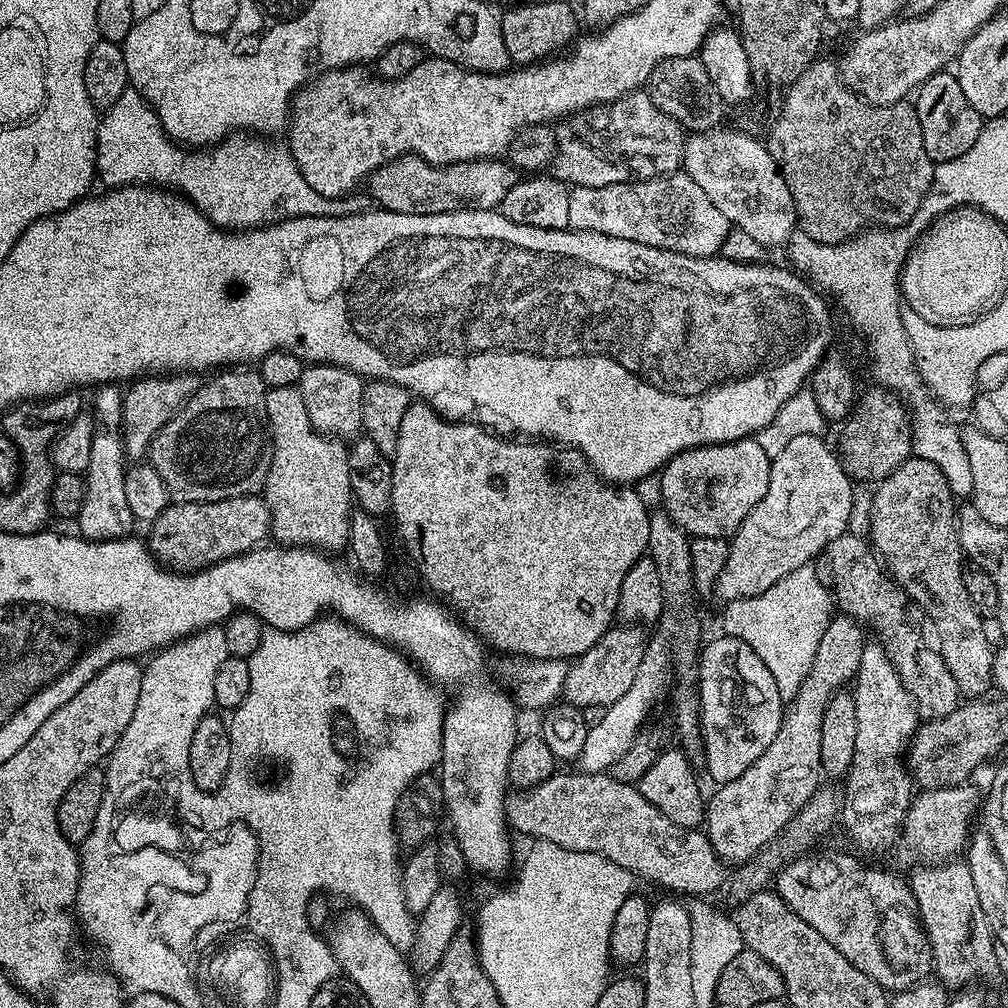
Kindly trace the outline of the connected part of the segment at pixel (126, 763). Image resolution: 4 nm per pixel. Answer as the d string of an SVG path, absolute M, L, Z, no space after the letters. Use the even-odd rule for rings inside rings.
M223 627L206 628L180 641L157 651L147 661L147 668L172 668L176 664L176 672L172 672L172 684L147 684L142 682L142 694L138 694L138 706L134 710L134 718L130 718L130 726L122 734L119 744L106 762L114 762L116 774L128 774L128 768L148 766L148 756L156 760L154 752L174 750L184 746L186 738L192 738L195 727L204 715L213 711L214 678L229 656L226 634Z

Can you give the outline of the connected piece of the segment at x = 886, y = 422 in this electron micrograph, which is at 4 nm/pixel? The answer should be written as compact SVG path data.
M872 386L859 397L852 415L843 423L838 455L844 469L855 481L873 477L880 481L890 475L912 453L912 420L907 405L888 388Z

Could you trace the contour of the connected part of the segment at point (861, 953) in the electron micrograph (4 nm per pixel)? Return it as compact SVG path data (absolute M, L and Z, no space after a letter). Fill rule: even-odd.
M820 852L817 856L800 854L789 859L785 868L779 869L774 880L774 891L780 895L826 942L830 942L845 956L850 963L858 966L862 974L866 974L878 986L895 994L903 988L910 988L933 975L932 947L928 935L920 925L920 911L912 893L912 885L907 879L895 876L892 872L882 872L878 868L863 868L852 856L844 852Z

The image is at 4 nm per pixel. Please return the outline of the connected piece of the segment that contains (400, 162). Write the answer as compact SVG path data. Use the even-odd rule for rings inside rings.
M411 154L406 156L396 156L392 160L387 160L381 168L377 168L371 176L367 177L368 192L376 199L375 203L381 208L389 208L392 212L402 212L404 214L442 214L443 212L455 212L455 204L460 201L473 199L478 203L478 208L495 209L496 196L504 192L504 184L511 184L512 187L517 182L518 176L508 176L504 172L505 161L500 158L487 160L467 160L464 164L431 164L420 156Z

